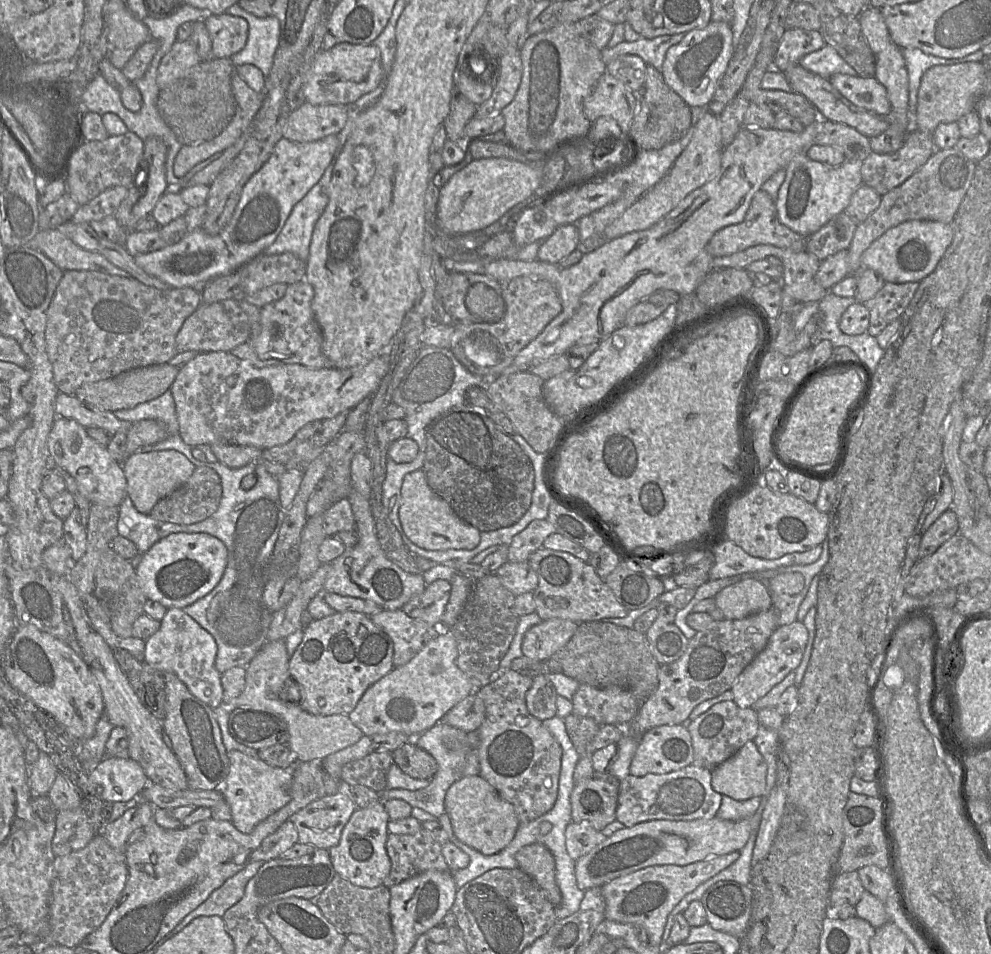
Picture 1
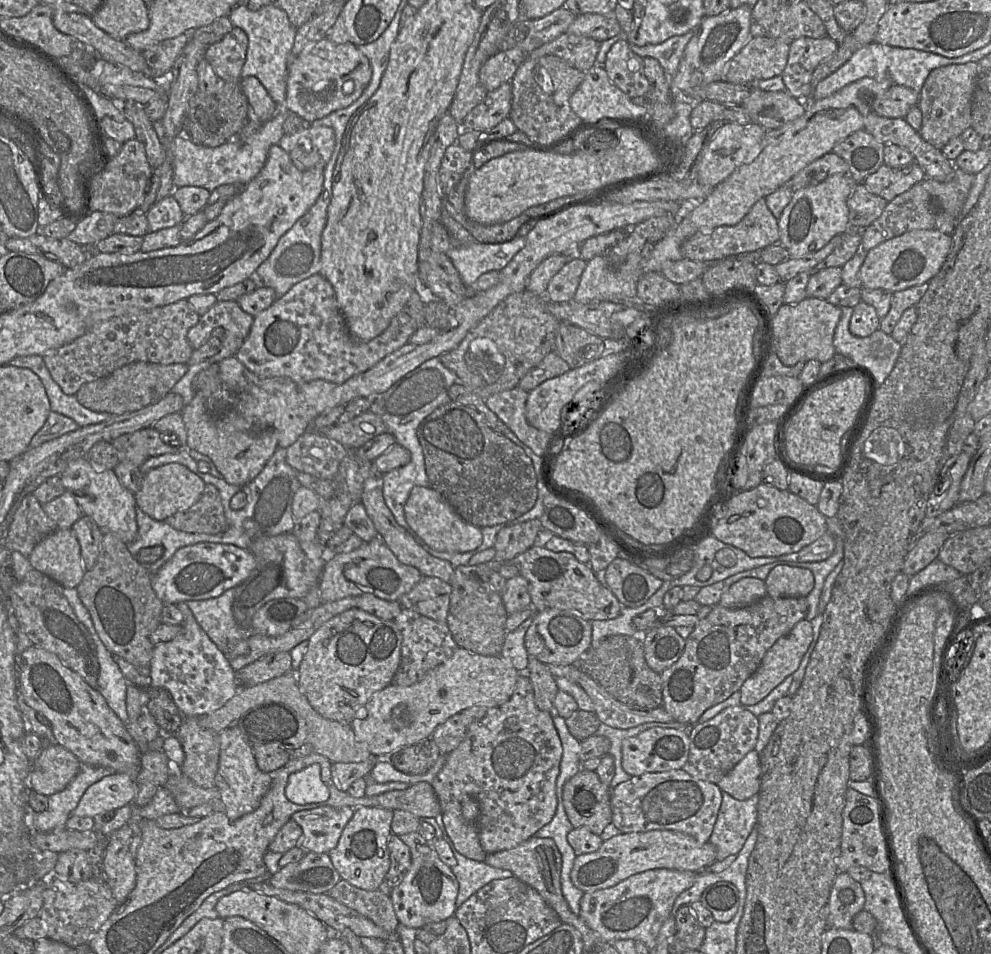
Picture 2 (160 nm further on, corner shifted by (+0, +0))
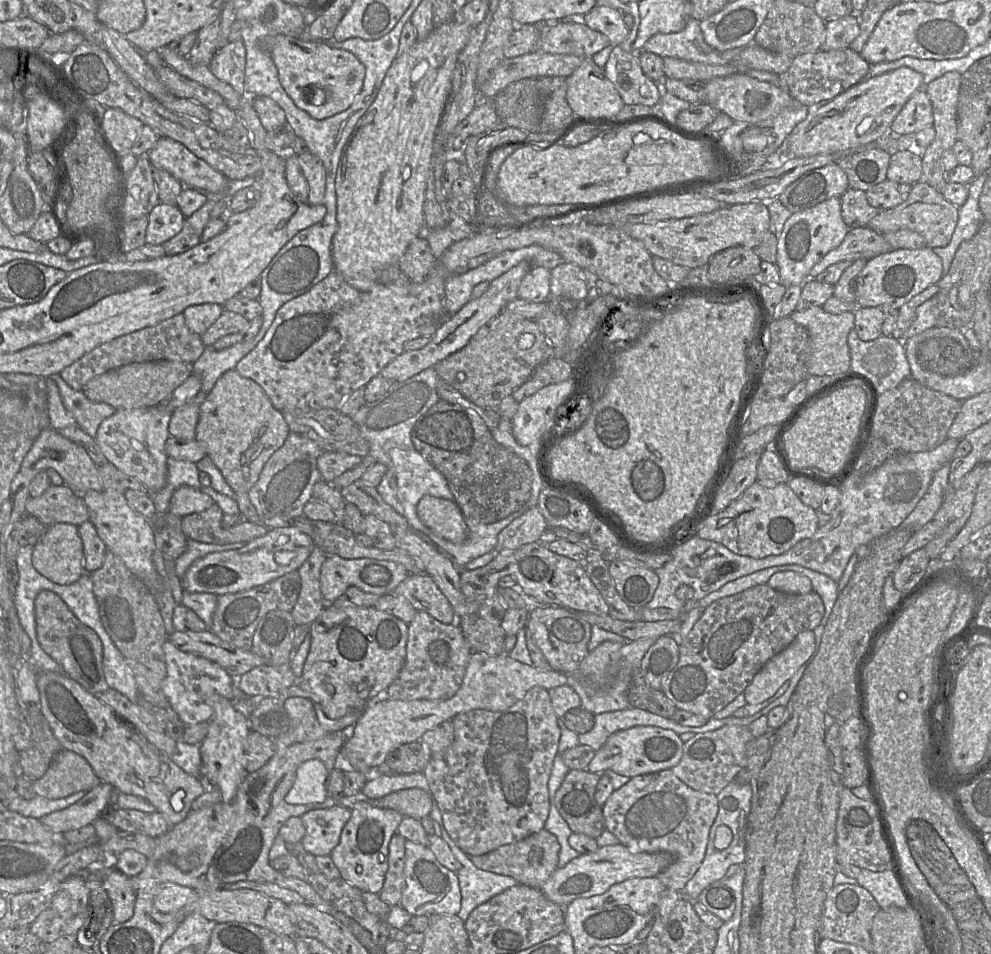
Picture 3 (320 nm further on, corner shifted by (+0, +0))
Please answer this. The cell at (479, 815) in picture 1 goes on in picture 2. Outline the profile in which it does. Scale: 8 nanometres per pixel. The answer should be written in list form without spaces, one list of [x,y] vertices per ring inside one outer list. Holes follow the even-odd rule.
[[[452,801],[442,807],[443,822],[457,851],[463,856],[484,861],[487,853],[483,850],[474,822],[465,819],[462,805]]]

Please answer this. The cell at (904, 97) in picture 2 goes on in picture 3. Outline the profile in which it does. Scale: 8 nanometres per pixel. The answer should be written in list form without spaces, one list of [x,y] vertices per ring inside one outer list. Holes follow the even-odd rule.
[[[924,87],[913,93],[894,119],[890,129],[900,135],[915,134],[933,123],[932,104]]]

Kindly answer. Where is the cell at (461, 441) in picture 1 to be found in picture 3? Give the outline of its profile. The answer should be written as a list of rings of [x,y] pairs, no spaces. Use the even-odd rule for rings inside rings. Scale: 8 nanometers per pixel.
[[[439,400],[417,420],[411,440],[421,456],[445,477],[464,518],[493,524],[528,501],[533,481],[531,468],[523,458],[494,440],[476,412]]]

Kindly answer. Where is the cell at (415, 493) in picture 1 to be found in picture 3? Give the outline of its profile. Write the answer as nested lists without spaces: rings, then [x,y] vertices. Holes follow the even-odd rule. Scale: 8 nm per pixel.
[[[424,496],[417,504],[417,515],[440,538],[454,544],[462,544],[468,539],[469,529],[454,501]]]

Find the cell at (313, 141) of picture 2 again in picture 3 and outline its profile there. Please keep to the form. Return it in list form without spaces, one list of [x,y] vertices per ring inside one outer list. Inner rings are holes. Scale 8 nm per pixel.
[[[309,150],[286,159],[286,181],[299,201],[307,205],[324,204],[325,169]]]

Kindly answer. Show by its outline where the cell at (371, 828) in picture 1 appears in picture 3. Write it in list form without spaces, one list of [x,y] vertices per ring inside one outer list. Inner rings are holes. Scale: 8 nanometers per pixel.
[[[367,800],[353,801],[351,817],[342,829],[339,843],[329,855],[341,878],[361,891],[379,894],[388,870],[389,842],[403,817],[395,810],[373,806]]]

